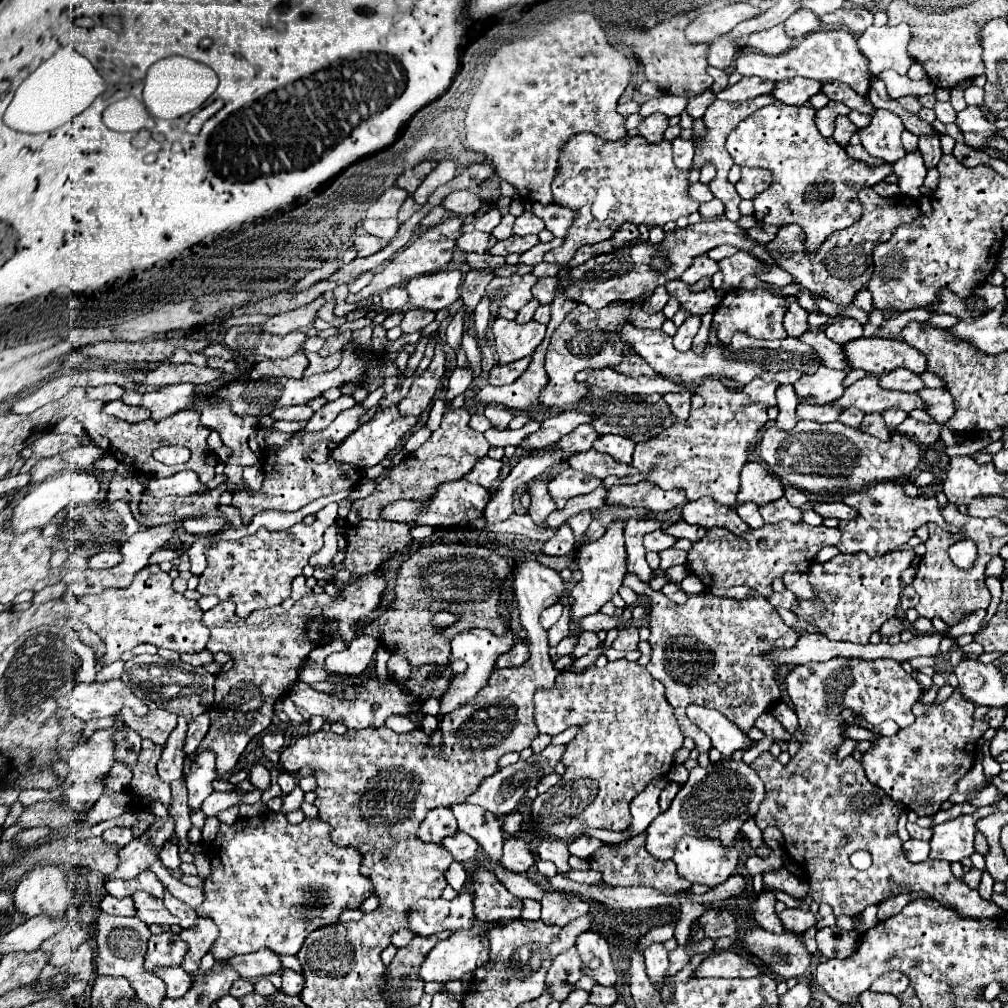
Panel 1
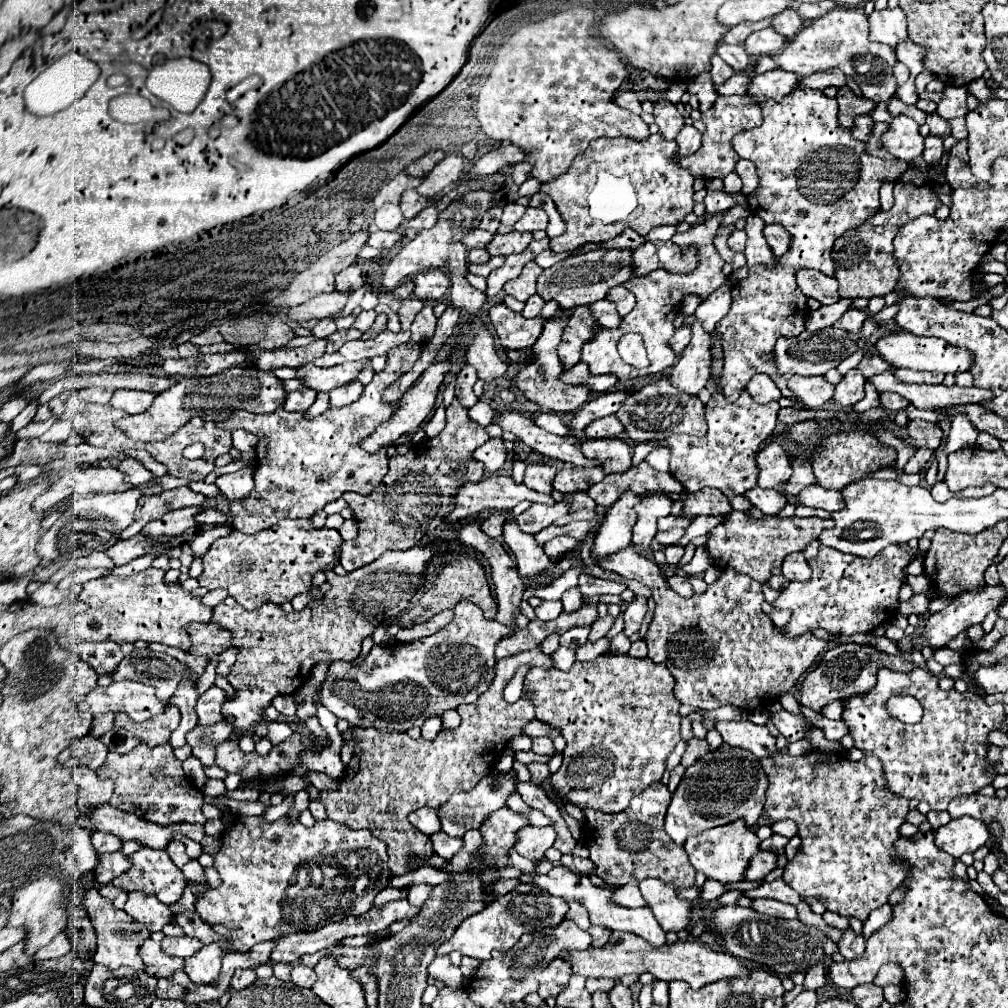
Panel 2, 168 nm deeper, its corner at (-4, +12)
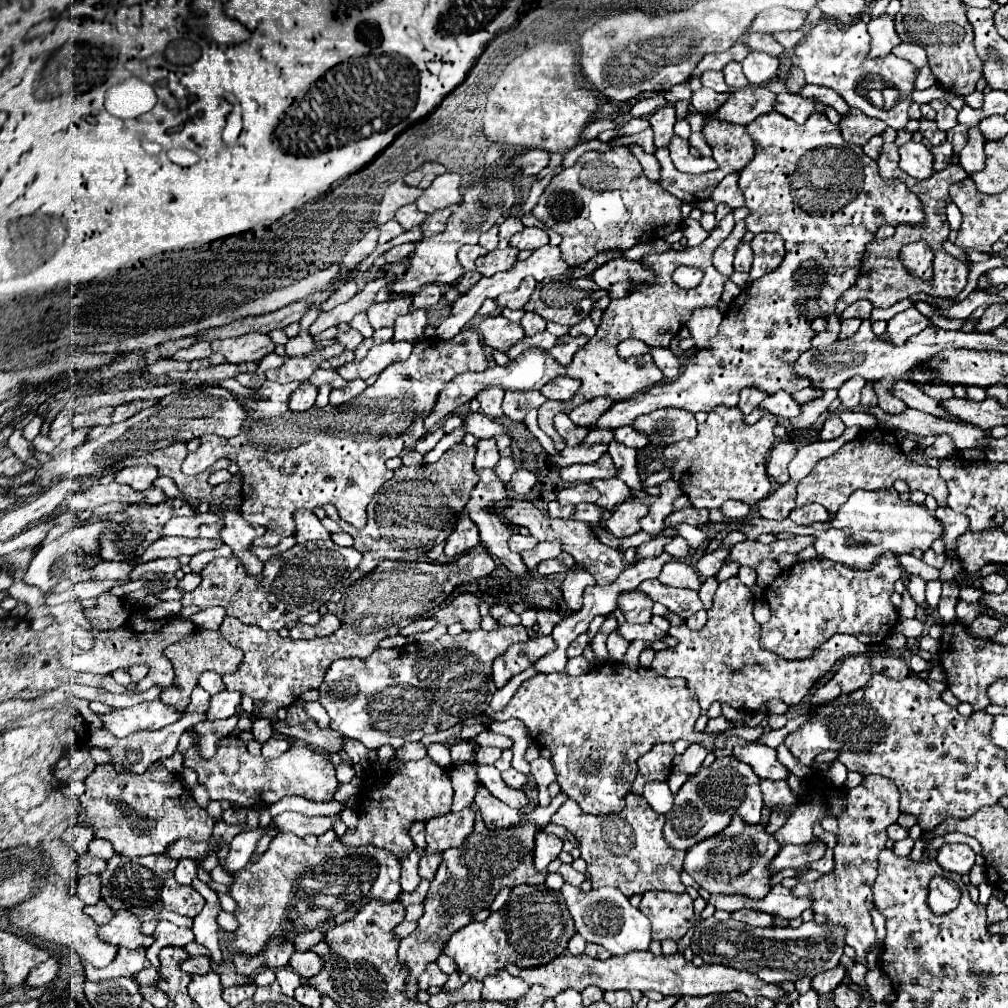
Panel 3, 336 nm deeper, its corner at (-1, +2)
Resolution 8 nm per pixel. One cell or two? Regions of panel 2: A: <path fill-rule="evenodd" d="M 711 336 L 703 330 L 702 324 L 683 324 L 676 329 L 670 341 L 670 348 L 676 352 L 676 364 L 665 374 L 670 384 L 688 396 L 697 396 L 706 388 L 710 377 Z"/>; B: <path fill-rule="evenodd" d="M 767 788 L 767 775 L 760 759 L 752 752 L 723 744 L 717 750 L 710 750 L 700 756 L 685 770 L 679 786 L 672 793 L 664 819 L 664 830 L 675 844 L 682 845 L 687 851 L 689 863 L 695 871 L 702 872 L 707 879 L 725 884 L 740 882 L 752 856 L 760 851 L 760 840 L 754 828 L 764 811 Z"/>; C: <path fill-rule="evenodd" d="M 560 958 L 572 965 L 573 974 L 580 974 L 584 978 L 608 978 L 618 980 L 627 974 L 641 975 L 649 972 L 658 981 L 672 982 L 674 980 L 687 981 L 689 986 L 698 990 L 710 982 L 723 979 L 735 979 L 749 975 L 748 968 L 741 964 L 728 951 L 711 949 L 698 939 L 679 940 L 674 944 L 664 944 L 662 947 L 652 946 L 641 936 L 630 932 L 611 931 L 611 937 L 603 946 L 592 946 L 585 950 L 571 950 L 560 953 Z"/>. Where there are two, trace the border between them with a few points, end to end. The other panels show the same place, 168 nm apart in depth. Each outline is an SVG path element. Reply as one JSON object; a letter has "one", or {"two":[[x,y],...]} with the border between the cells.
{"A":{"two":[[692,325],[690,340],[678,356]]},"B":{"two":[[753,828],[741,819],[735,819],[729,823],[692,834],[682,844]]},"C":"one"}

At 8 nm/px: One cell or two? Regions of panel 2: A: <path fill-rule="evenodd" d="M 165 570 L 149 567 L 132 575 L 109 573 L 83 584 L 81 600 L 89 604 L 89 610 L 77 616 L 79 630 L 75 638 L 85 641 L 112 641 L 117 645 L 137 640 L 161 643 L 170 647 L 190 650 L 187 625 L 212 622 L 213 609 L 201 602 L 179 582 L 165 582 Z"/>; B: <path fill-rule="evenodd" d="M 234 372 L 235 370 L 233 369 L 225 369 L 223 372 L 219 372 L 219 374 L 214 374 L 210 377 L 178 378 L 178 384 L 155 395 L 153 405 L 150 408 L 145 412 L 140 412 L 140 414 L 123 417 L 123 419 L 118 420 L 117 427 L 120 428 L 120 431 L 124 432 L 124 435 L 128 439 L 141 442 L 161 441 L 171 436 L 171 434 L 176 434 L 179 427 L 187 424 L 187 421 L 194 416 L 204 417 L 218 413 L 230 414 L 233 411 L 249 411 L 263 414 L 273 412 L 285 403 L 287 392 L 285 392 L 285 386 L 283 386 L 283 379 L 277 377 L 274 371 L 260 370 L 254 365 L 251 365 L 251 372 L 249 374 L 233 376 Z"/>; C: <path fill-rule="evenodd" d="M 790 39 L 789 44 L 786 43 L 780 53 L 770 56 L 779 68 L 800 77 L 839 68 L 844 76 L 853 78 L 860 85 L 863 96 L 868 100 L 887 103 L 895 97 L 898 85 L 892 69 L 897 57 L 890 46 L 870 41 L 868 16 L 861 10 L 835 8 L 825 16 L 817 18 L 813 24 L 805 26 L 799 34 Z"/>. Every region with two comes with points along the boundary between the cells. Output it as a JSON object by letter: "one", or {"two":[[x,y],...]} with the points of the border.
{"A":"one","B":"one","C":"one"}

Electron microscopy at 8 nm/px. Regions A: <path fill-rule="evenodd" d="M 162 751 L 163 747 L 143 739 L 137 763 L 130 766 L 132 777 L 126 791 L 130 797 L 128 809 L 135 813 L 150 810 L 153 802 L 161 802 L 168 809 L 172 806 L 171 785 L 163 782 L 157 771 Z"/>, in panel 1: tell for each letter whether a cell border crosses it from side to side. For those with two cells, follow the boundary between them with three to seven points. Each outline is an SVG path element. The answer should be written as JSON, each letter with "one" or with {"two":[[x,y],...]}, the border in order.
{"A":"one"}

